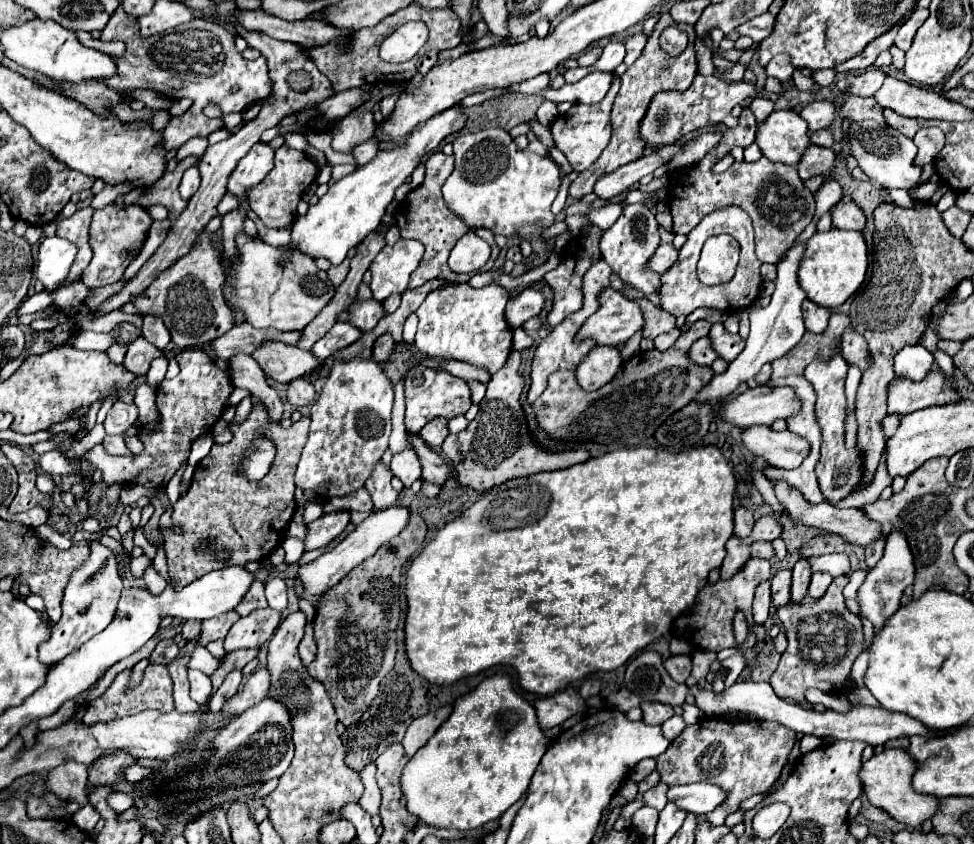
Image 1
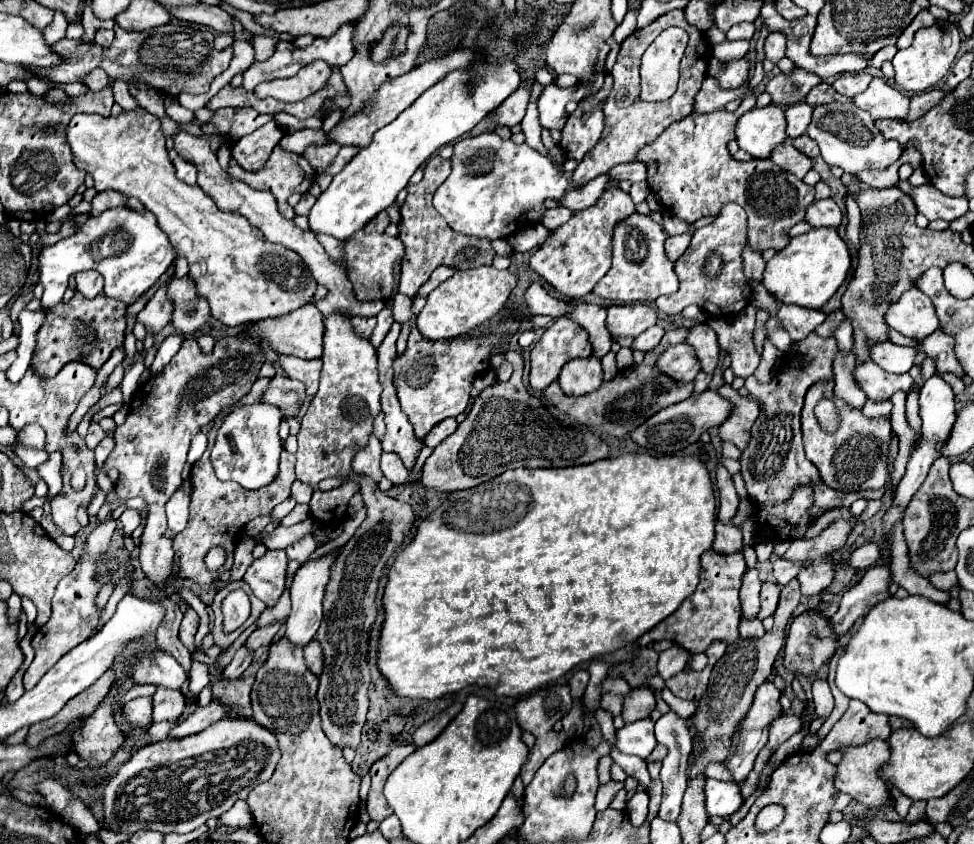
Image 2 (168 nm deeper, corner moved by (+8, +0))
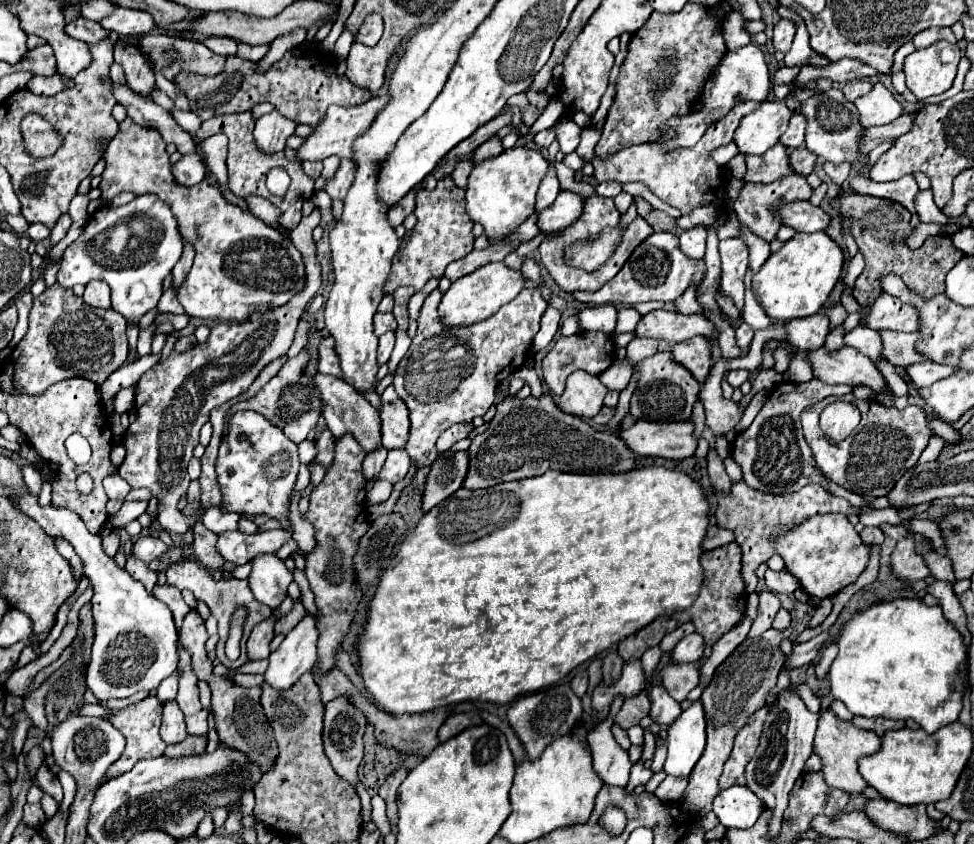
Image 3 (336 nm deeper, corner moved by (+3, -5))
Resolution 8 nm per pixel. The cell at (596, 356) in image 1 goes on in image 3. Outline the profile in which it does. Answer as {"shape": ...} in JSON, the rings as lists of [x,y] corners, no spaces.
{"shape":[[[575,371],[569,375],[563,395],[559,397],[559,409],[579,417],[595,417],[603,407],[603,397],[607,387],[599,377],[589,375],[587,371]]]}

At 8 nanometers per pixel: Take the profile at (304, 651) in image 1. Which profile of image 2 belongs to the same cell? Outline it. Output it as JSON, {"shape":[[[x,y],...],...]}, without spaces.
{"shape":[[[312,640],[312,642],[304,648],[304,658],[306,658],[308,670],[310,670],[314,676],[320,676],[322,670],[324,670],[324,652],[322,652],[322,646],[320,646],[318,640]]]}

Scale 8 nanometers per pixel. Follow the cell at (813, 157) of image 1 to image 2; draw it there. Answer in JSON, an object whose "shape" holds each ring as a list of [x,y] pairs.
{"shape":[[[784,140],[780,146],[776,146],[770,154],[770,160],[798,178],[804,178],[804,174],[812,168],[812,160],[800,154],[796,148],[792,148],[792,140]]]}

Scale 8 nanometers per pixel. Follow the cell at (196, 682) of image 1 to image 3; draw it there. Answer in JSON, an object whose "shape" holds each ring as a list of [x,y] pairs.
{"shape":[[[27,493],[13,503],[25,515],[35,519],[49,537],[63,537],[83,561],[83,571],[93,585],[93,619],[95,641],[91,647],[91,663],[87,667],[87,687],[97,699],[123,699],[137,691],[155,691],[159,681],[167,679],[177,669],[177,631],[169,607],[149,595],[145,587],[135,581],[125,567],[119,567],[113,557],[103,551],[101,537],[85,529],[83,521],[67,509],[39,507],[37,497]]]}

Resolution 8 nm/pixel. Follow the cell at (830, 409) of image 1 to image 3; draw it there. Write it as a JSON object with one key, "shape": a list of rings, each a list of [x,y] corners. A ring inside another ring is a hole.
{"shape":[[[851,393],[843,395],[839,399],[853,399],[853,403],[857,403],[857,407],[861,411],[861,425],[857,425],[857,429],[851,433],[849,439],[845,439],[841,443],[831,443],[819,429],[819,413],[823,407],[827,407],[835,399],[837,397],[825,397],[823,401],[811,405],[809,409],[805,409],[801,413],[805,439],[813,451],[813,459],[815,459],[817,467],[833,483],[865,497],[867,501],[887,495],[893,489],[893,485],[901,479],[901,475],[917,463],[921,451],[927,447],[931,429],[927,427],[923,411],[917,405],[909,405],[903,411],[899,411],[895,407],[885,409],[877,401],[875,403],[861,401],[861,399],[855,401],[855,397]],[[871,409],[875,409],[873,417],[871,417]]]}

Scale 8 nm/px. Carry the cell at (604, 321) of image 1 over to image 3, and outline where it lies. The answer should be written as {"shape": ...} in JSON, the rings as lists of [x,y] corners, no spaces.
{"shape":[[[651,311],[635,327],[637,337],[685,341],[695,335],[717,337],[713,323],[705,315],[681,315],[673,311]]]}

